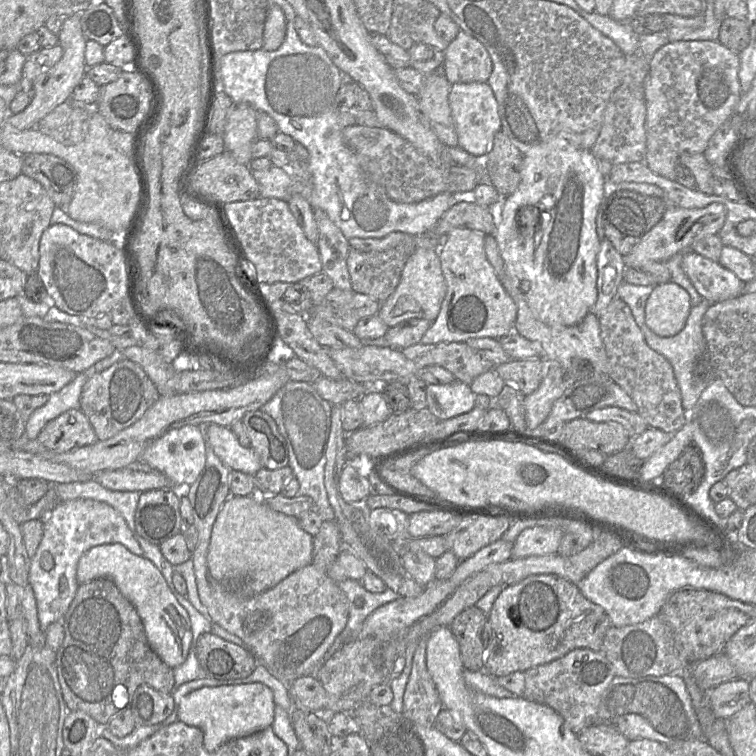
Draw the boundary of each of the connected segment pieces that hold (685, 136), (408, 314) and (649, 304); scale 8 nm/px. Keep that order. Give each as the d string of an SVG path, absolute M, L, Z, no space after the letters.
M718 40L669 42L653 55L642 86L646 104L644 162L654 173L675 180L678 160L683 153L704 153L709 140L730 117L741 97L739 70L739 53Z
M417 248L408 258L395 291L381 303L377 314L389 328L414 318L433 322L439 314L446 291L439 250Z
M655 284L646 302L645 322L661 337L674 336L684 328L691 308L690 295L680 285Z

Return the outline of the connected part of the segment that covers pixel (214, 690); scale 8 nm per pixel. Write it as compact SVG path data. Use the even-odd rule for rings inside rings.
M263 683L202 687L187 694L180 702L178 720L201 729L203 744L208 752L215 752L226 742L260 732L274 721L273 691Z

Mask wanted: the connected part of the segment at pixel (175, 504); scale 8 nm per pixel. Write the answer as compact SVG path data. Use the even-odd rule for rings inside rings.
M174 487L141 492L135 512L135 527L141 537L160 545L182 532L181 492Z

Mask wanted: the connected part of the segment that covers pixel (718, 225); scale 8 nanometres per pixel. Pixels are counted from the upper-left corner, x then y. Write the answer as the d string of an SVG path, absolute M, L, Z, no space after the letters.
M712 203L707 207L700 209L686 209L676 205L669 205L658 224L654 226L637 245L635 245L629 254L623 256L626 268L640 269L649 261L666 262L670 257L677 253L692 251L690 247L695 241L719 233L725 223L726 214L726 207L721 203Z

